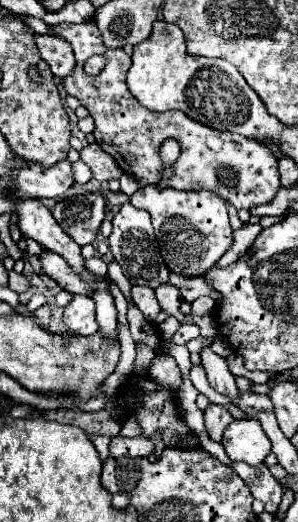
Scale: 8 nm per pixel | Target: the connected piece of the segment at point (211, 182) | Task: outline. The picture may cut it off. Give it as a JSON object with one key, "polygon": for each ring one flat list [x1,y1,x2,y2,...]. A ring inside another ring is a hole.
{"polygon":[[94,19,74,25,64,23,64,33,54,33,56,37,68,41,72,45,76,67,64,77,64,91,76,97,94,119,94,139,98,145,108,145,108,155,112,155,118,167,134,175,140,187,158,185,158,187,174,187,182,191,198,191,208,189,218,193,224,201,230,201,236,209,252,209,256,205,270,203,280,189,278,179,278,161,266,145,254,143,254,139,244,139,236,133,216,131,194,119,186,117,182,111,164,111,154,113,144,109,136,99,132,99,124,79,130,69,130,57,124,49,106,49,102,43,102,35,94,23],[96,53,106,53,106,67,98,77,90,77,84,73,82,65,88,57],[166,139,176,139,180,145,180,159,170,168,165,168,160,158,160,145]]}

